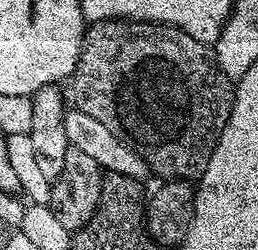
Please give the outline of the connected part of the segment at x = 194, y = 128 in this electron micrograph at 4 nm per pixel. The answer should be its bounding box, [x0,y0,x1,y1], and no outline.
[73,19,235,181]

